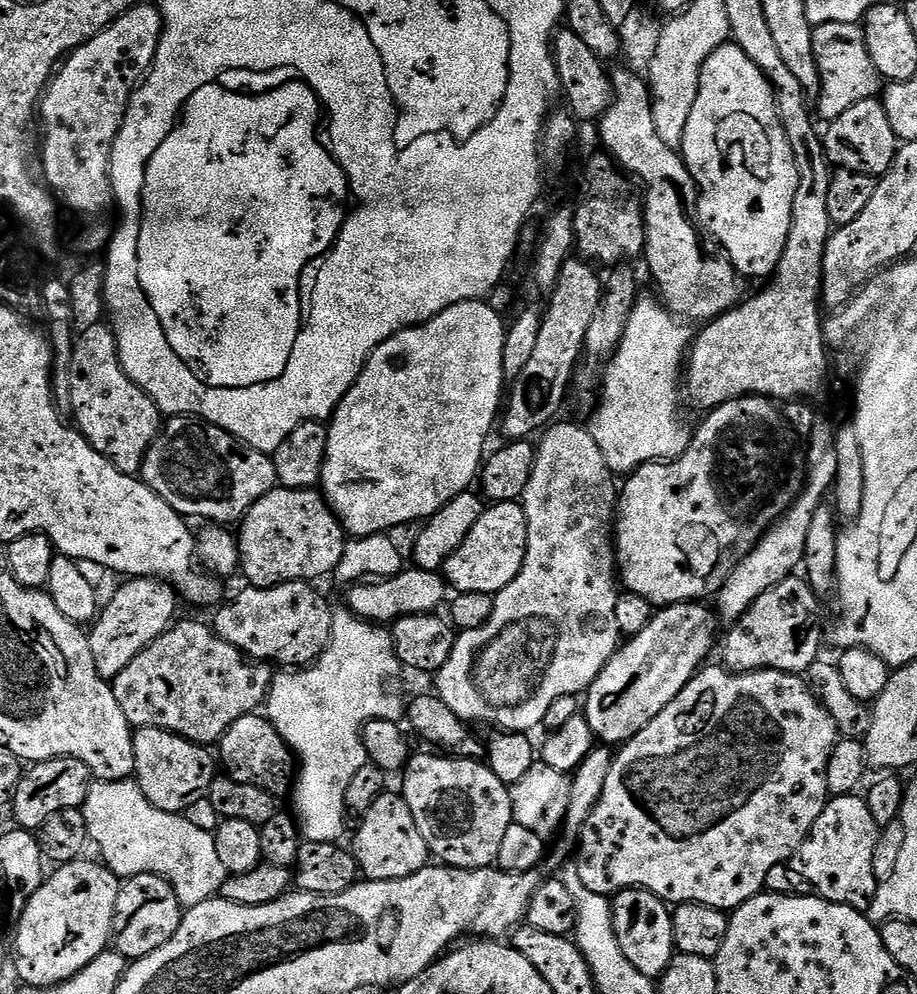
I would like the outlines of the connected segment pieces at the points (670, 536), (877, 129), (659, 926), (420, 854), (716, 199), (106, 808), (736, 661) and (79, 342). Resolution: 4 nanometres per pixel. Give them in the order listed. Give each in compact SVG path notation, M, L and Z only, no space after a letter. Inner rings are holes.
M737 396L735 400L728 400L717 408L711 409L708 416L700 425L695 425L692 440L688 443L688 449L675 460L667 462L649 462L637 468L635 472L623 481L618 492L616 505L616 519L614 521L614 547L616 550L616 567L619 579L629 593L633 596L646 598L653 606L667 606L669 604L683 604L685 602L700 602L707 592L719 593L724 581L735 570L737 564L741 564L750 554L750 550L756 545L764 533L783 516L784 511L798 498L798 494L804 488L806 475L806 456L796 445L797 437L790 427L789 421L785 420L783 411L769 397Z
M879 99L863 100L858 102L858 106L850 106L846 114L831 121L827 128L828 133L825 131L822 139L829 164L837 169L849 168L877 178L892 170L892 163L896 161L898 141L894 126L890 126L890 118L886 118L886 110Z
M625 888L611 897L611 901L614 934L618 938L618 946L622 946L622 954L630 958L630 966L643 976L663 976L674 955L674 930L669 905L644 888Z
M391 790L381 792L380 796L362 813L364 821L356 832L356 841L350 844L350 851L356 857L357 869L370 880L393 880L406 878L418 870L429 867L430 853L426 838L418 831L418 822L410 814L403 795L396 796Z
M729 42L718 46L718 50L706 58L700 71L698 98L694 98L694 110L690 110L690 122L686 122L682 144L684 162L696 179L696 205L701 224L728 253L741 277L771 277L782 258L782 250L786 250L786 234L790 234L794 193L798 191L798 166L780 121L776 91L766 74L750 62L737 44Z
M131 779L93 781L88 787L82 811L89 839L94 844L96 842L105 867L111 869L118 878L128 879L142 873L160 876L168 881L180 904L186 908L200 905L219 891L221 881L211 878L215 859L213 833L204 830L181 813L158 810L145 798L135 781Z
M793 574L778 586L767 588L731 625L728 637L724 640L723 665L733 672L756 672L760 668L774 668L797 674L807 673L815 660L821 659L820 652L820 600L821 597L808 585L807 579Z
M101 322L83 329L81 336L72 344L72 361L70 362L70 394L72 395L71 419L75 427L86 437L88 444L98 450L122 474L136 476L146 458L146 450L162 427L160 407L143 392L126 374L120 364L120 351L116 345L116 336L107 323Z

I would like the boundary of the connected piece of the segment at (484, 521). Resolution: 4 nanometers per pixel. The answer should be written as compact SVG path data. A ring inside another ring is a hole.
M497 501L485 509L473 530L445 562L442 572L447 585L457 593L495 595L514 580L525 561L528 527L519 501Z

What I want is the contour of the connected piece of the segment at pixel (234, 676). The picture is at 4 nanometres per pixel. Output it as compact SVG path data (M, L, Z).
M182 620L173 623L149 648L139 652L134 662L111 681L111 686L118 706L122 706L122 714L126 714L133 729L161 728L175 736L185 736L194 744L212 746L235 720L255 713L265 703L274 672L268 669L271 667L267 663L253 662L240 649L216 635L209 625L207 628L196 620Z

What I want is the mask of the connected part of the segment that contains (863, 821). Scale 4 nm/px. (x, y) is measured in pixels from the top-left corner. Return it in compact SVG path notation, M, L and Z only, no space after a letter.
M856 794L831 797L790 863L806 882L810 882L813 893L820 899L867 910L878 887L874 874L874 846L880 837L881 825L874 822L867 799L860 797L859 800L858 797Z

